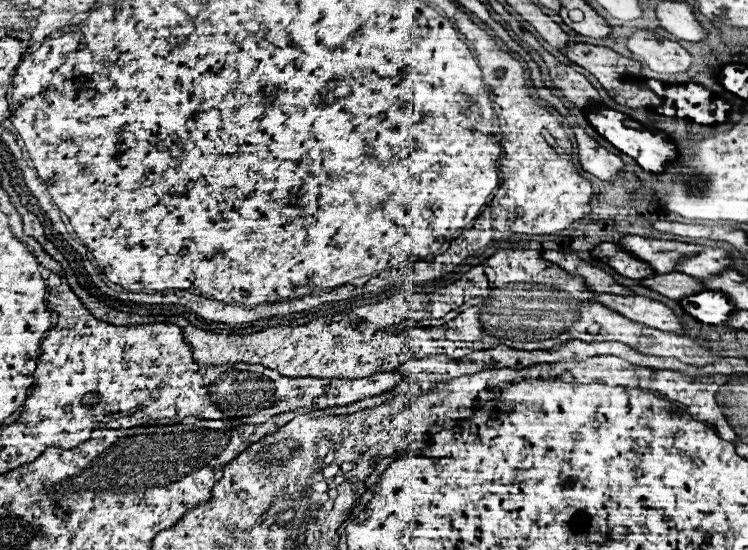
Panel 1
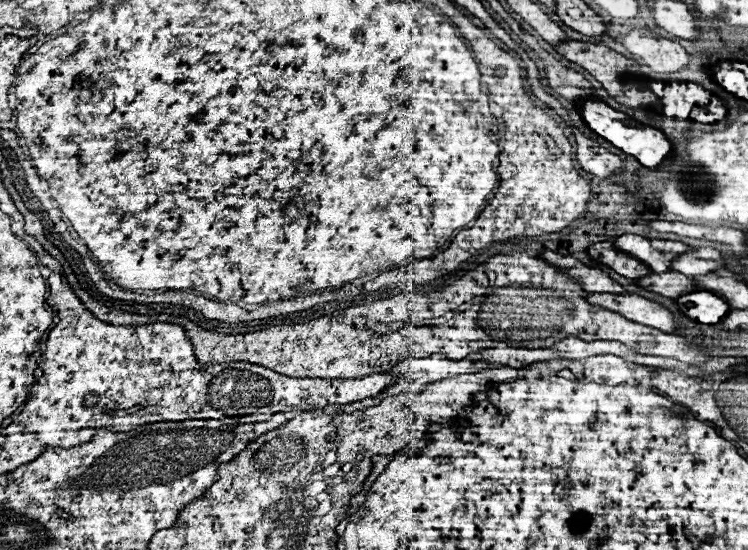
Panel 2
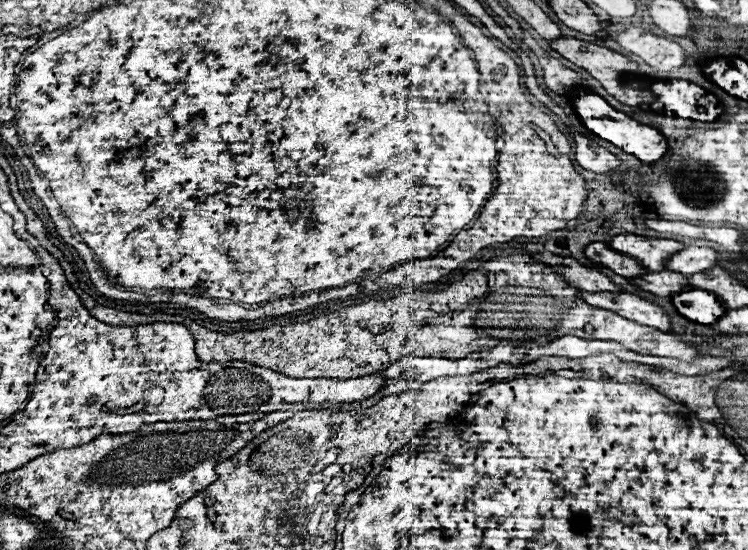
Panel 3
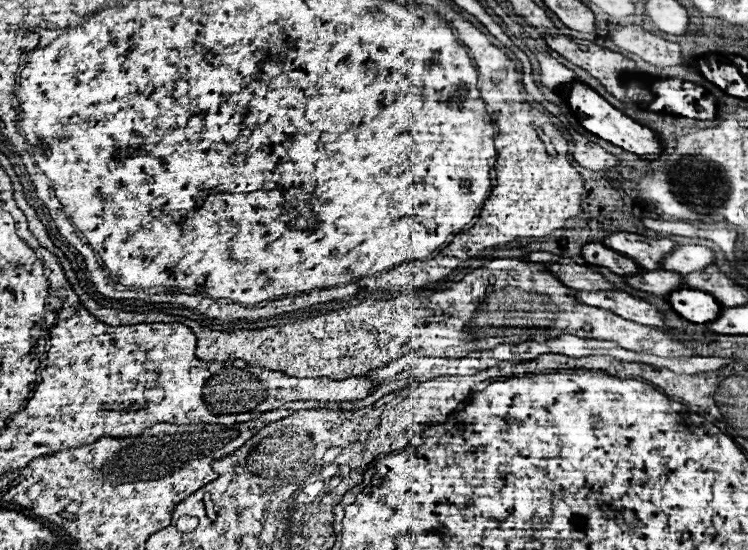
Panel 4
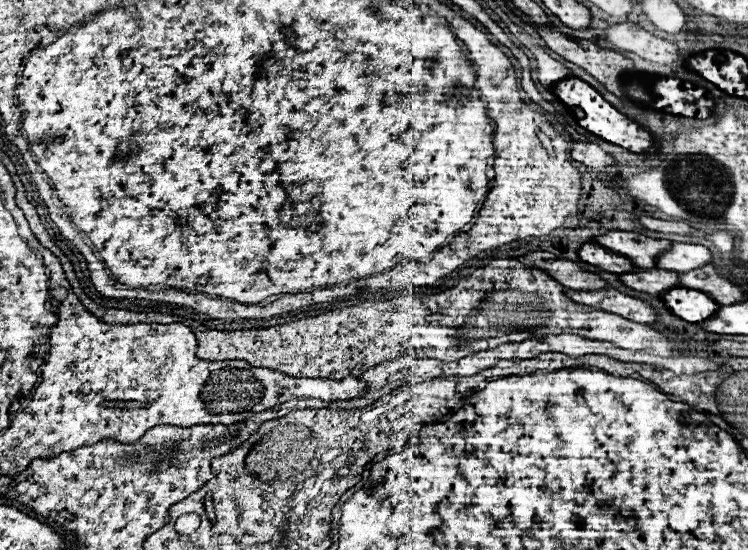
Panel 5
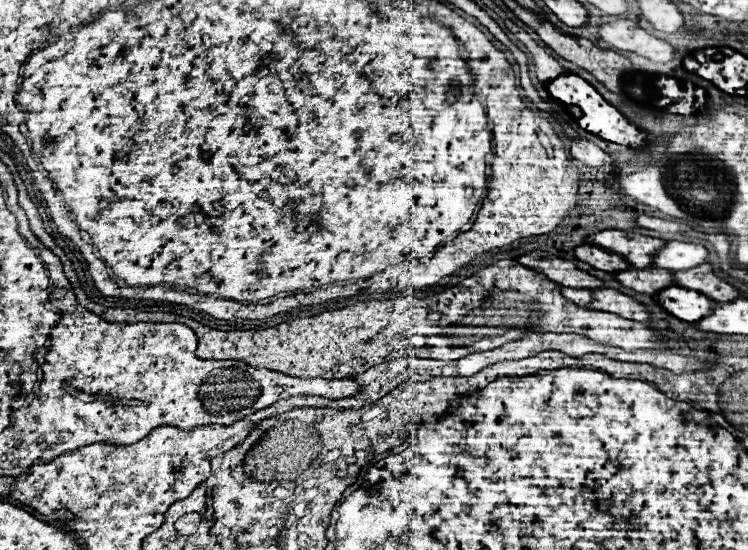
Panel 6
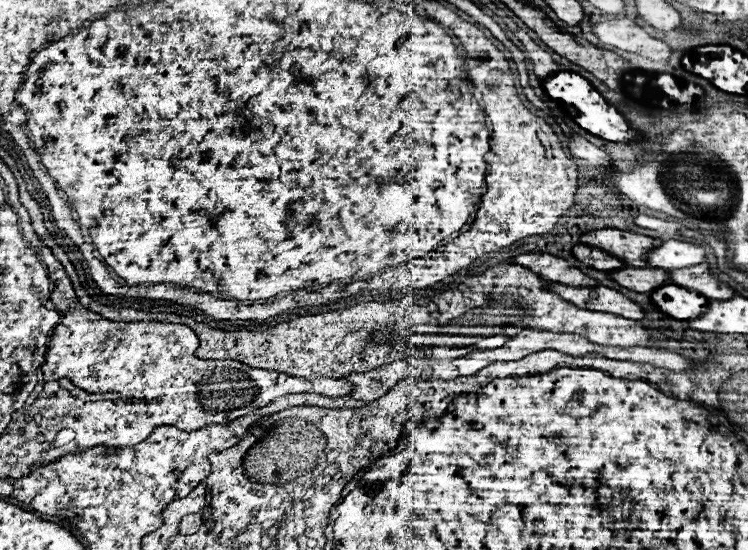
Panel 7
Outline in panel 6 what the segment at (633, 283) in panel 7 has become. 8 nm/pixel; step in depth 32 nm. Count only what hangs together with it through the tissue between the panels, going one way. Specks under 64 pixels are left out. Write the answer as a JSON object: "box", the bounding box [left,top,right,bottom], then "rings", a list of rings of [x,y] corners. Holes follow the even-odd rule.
{"box":[616,268,676,294],"rings":[[[634,268],[624,270],[616,274],[616,280],[626,288],[632,288],[644,294],[658,294],[660,290],[676,284],[674,272],[662,272],[662,268],[648,268],[648,272],[638,272]]]}

